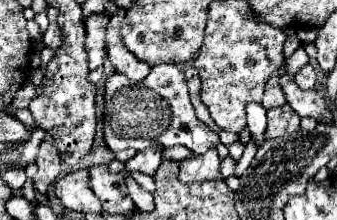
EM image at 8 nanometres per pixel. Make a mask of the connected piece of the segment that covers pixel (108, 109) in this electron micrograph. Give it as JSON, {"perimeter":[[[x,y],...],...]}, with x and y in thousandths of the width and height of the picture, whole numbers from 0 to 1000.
{"perimeter":[[[469,291],[421,373],[386,373],[368,336],[338,327],[309,373],[309,645],[326,691],[374,673],[427,682],[439,664],[552,664],[582,700],[647,664],[653,627],[576,518],[558,445],[546,327],[516,291]]]}

